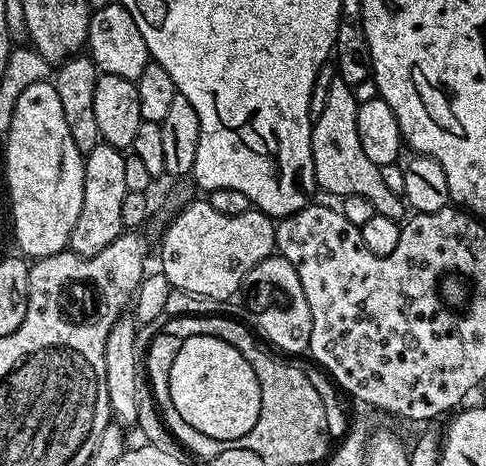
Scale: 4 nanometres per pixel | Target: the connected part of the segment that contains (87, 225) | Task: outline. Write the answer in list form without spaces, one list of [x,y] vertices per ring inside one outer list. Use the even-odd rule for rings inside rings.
[[[100,143],[84,154],[85,170],[83,171],[83,211],[79,211],[79,220],[75,222],[75,231],[71,231],[68,248],[82,257],[90,257],[115,239],[125,229],[123,223],[123,195],[129,193],[125,169],[125,153],[122,150]]]

